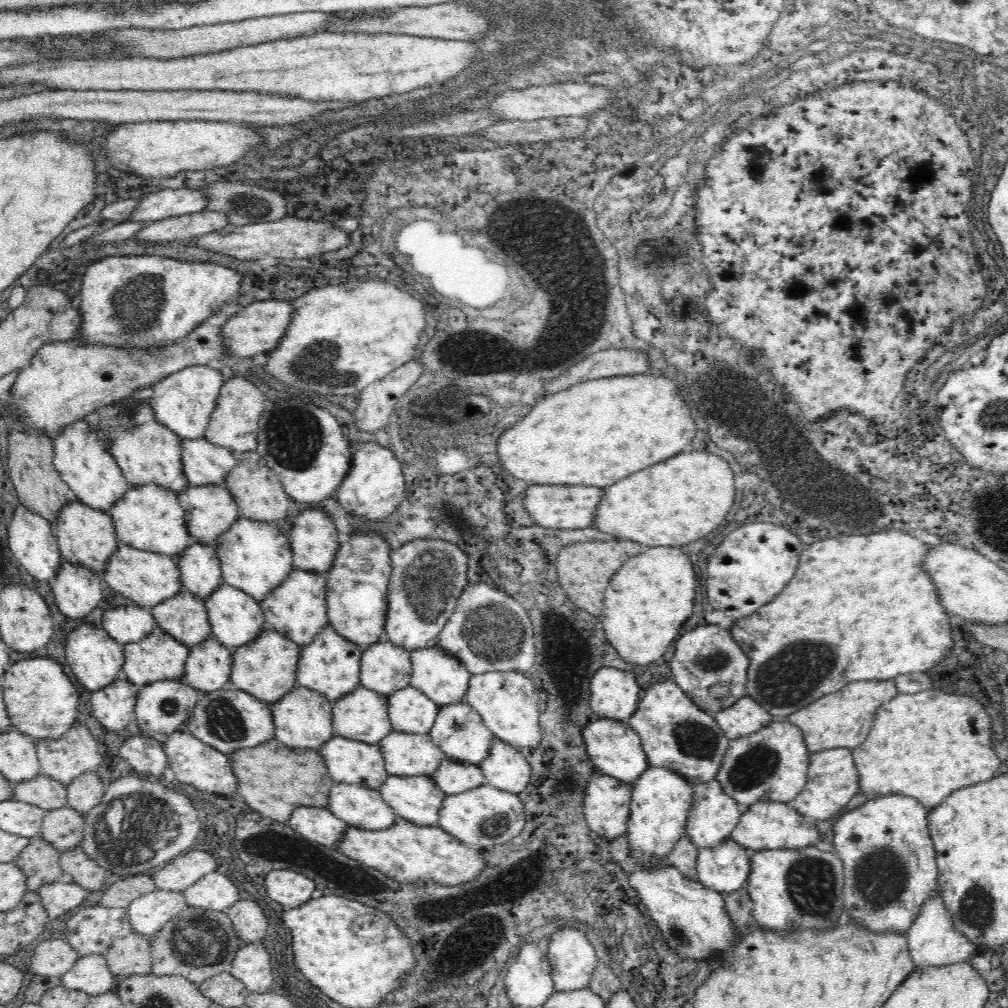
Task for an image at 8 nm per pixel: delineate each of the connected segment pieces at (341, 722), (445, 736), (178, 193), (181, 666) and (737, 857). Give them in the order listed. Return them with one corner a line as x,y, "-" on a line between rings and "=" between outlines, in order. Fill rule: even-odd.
362,685
358,686
356,690
348,692
346,696
342,696
340,700
336,700
333,704
333,736
378,745
393,731
388,708
388,697
382,696
379,692
374,692
370,688
364,688
=
467,702
448,704
440,708
429,732
432,743
445,754
448,760
468,762
480,766
494,744
493,732
483,723
483,718
=
164,189
146,195
125,221
147,224
171,216
200,212
206,208
207,198
202,189
=
156,625
144,640
124,644
125,660
121,674
139,689
160,680
179,680
184,676
188,654
189,648
185,644
=
731,838
714,848
700,848
697,880
715,892
736,892
748,882
750,852

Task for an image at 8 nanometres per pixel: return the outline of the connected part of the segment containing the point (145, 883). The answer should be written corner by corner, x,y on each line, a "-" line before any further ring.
130,876
126,880
117,880
110,885
99,905
108,908
128,908
132,900
156,889
152,876

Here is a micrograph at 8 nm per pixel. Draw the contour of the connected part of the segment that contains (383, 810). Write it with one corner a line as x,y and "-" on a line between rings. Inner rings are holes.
333,784
328,808
349,826
364,830
384,830
398,819
381,792
360,784

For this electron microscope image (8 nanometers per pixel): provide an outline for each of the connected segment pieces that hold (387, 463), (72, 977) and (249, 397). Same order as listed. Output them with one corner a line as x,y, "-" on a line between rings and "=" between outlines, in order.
362,443
352,447
353,462
342,485
337,488
336,499
342,509
356,520
379,522
387,518
402,504
404,472
388,448
378,444
=
91,955
86,957
80,957
76,962
74,968
70,972
65,973
61,977
61,985
66,989
78,990
88,995
102,995
106,992
116,991
116,978
110,969
108,969
108,962
104,955
=
246,377
225,378
220,396
216,402
216,410
206,428
205,438
216,446
228,448
236,458
244,457
246,452
257,450
258,420
264,412
265,392
261,392

